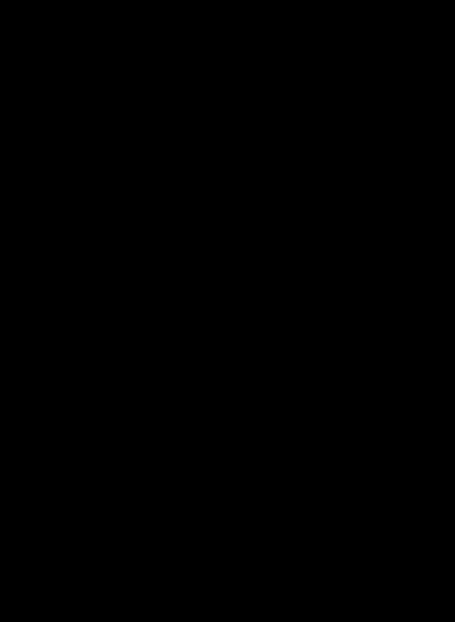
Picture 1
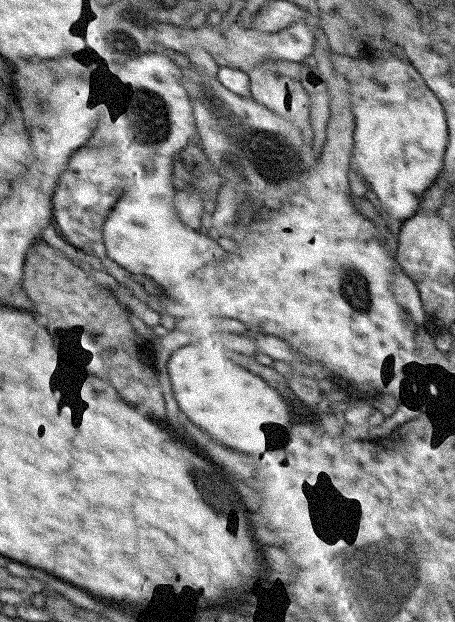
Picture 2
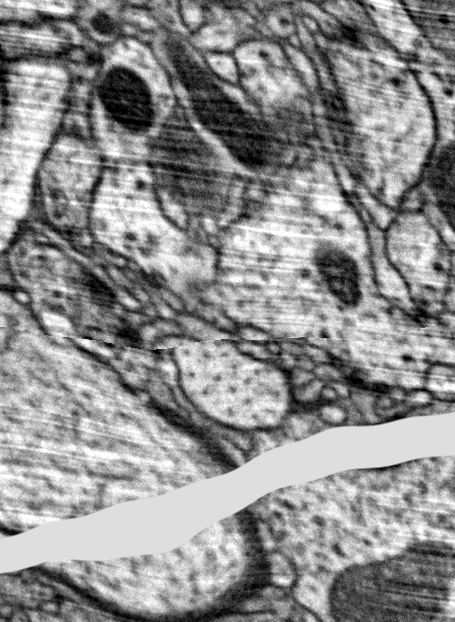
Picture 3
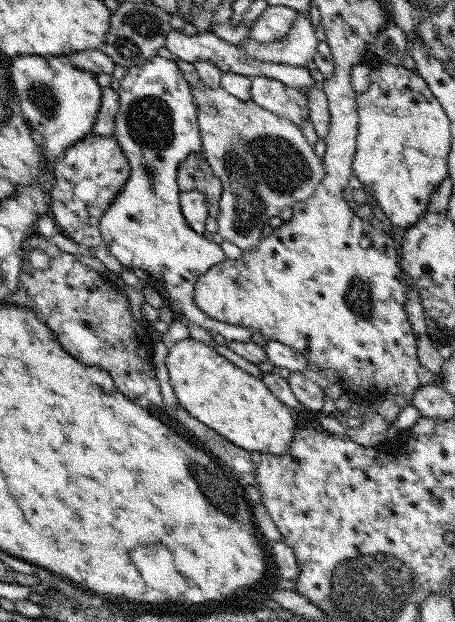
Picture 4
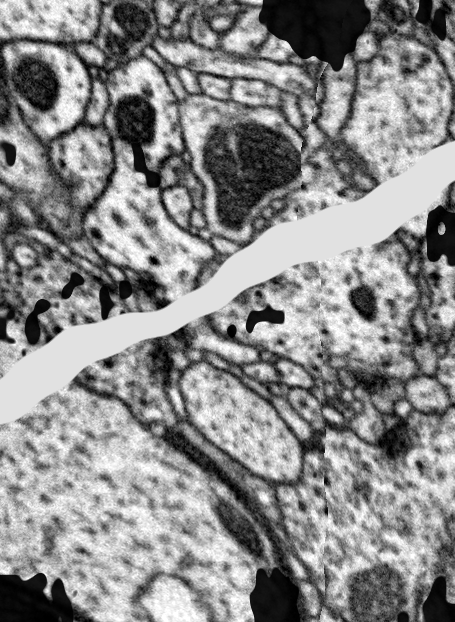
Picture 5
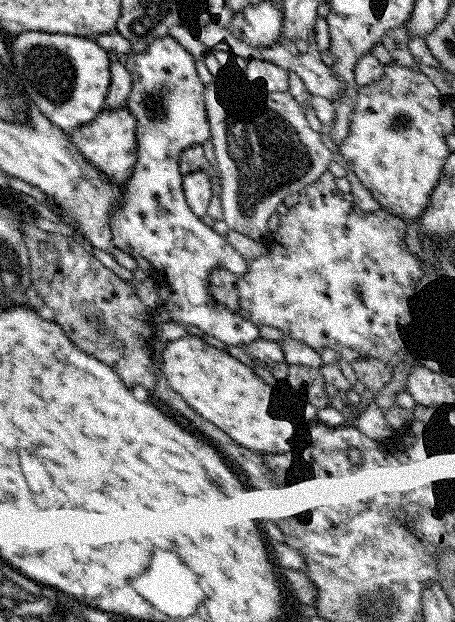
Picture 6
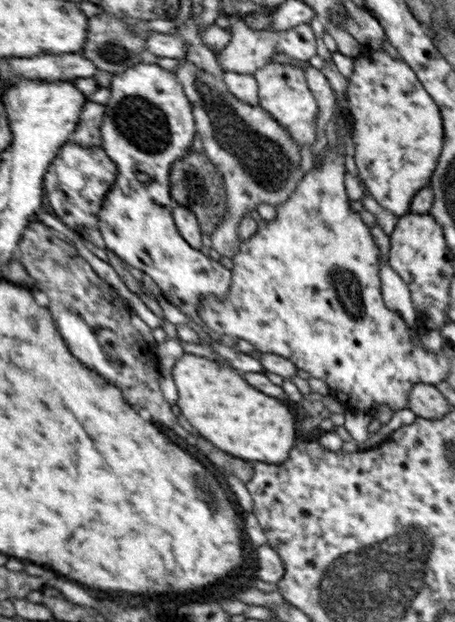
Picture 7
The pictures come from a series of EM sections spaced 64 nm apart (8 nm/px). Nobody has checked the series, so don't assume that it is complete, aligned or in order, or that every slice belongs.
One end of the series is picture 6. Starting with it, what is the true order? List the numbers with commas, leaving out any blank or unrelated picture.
6, 5, 4, 2, 7, 3

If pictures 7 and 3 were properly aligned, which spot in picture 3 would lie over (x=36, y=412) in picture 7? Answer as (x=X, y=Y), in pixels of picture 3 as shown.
(x=32, y=388)

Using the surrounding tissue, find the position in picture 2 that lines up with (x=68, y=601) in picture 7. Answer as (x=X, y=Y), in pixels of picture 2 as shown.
(x=71, y=604)

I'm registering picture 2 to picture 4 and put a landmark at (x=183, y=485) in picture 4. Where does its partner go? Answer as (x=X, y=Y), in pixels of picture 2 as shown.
(x=185, y=491)

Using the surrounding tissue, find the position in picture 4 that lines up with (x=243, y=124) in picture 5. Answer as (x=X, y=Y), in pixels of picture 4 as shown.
(x=261, y=127)

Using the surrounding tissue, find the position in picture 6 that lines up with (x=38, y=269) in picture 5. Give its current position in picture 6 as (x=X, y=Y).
(x=59, y=264)

